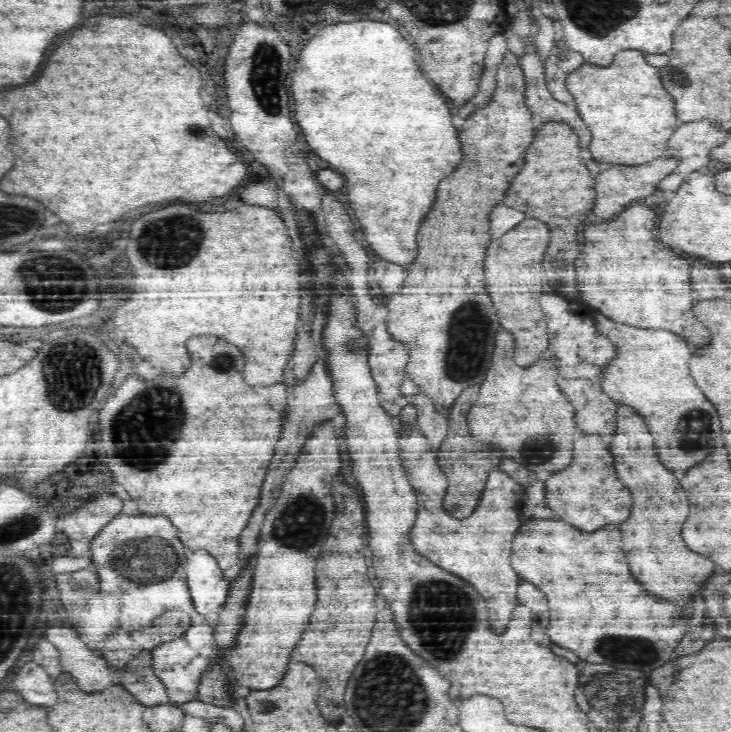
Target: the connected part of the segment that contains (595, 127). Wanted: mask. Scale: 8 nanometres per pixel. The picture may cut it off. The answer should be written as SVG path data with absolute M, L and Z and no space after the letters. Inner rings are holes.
M624 49L616 53L613 61L606 66L584 62L579 68L568 73L566 87L574 94L574 104L592 132L590 156L597 162L626 163L628 166L642 165L652 158L670 153L668 138L680 126L676 112L676 98L662 84L662 68L650 64L644 51Z

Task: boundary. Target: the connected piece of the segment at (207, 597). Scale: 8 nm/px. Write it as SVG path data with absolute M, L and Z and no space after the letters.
M192 550L186 562L186 574L190 593L197 611L210 614L221 610L229 596L230 571L223 569L206 550Z

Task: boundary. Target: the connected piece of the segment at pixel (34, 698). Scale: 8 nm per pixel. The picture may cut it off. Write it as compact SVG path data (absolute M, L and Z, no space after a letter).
M28 662L8 684L8 690L16 690L34 706L51 707L57 700L54 690L54 679L47 674L45 668Z

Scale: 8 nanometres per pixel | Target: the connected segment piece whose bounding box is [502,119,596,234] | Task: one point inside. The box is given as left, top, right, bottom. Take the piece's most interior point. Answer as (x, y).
(551, 184)

